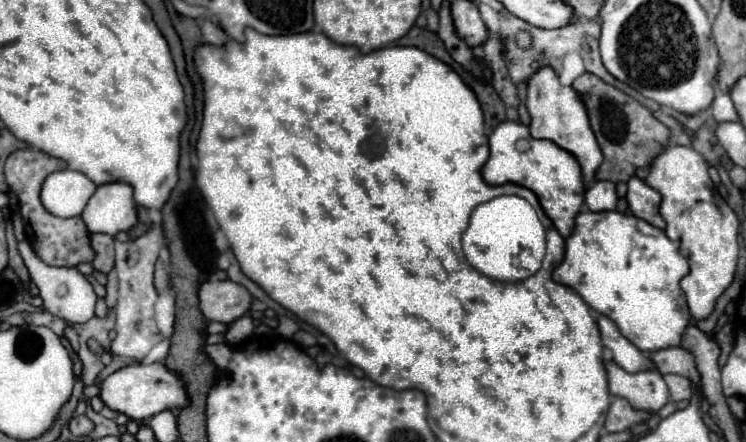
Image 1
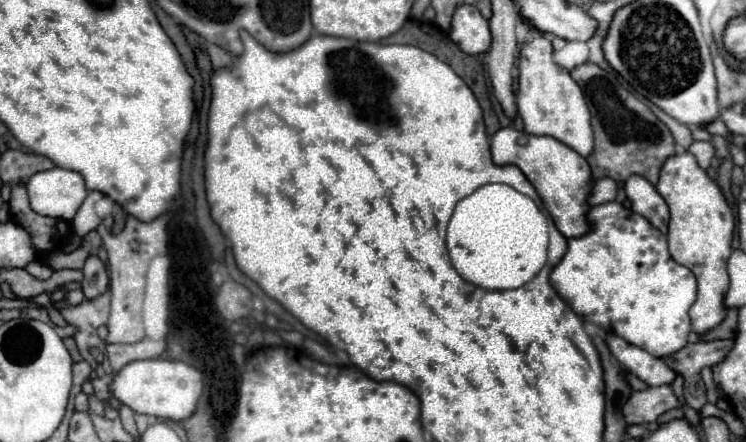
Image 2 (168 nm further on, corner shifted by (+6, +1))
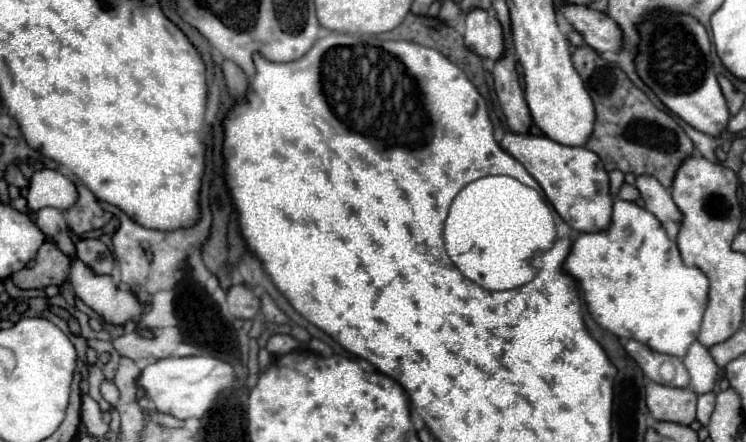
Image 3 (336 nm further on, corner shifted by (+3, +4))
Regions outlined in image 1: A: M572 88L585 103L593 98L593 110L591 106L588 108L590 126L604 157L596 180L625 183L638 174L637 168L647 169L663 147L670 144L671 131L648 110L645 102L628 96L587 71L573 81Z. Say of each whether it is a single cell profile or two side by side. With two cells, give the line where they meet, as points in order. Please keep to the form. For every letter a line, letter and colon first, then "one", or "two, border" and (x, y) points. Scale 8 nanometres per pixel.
A: one

